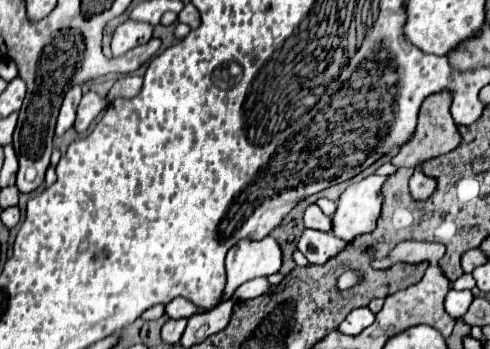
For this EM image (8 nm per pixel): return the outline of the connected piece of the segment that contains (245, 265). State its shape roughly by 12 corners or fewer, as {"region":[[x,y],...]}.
{"region":[[271,235],[241,239],[225,259],[223,301],[245,281],[277,273],[281,247]]}

